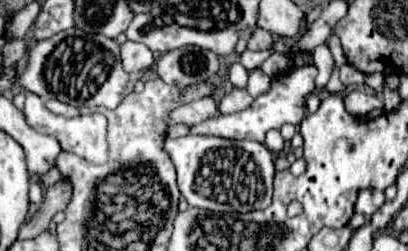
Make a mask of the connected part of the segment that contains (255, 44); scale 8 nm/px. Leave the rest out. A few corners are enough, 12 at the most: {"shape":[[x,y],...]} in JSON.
{"shape":[[263,28],[253,32],[249,50],[269,50],[273,36]]}

